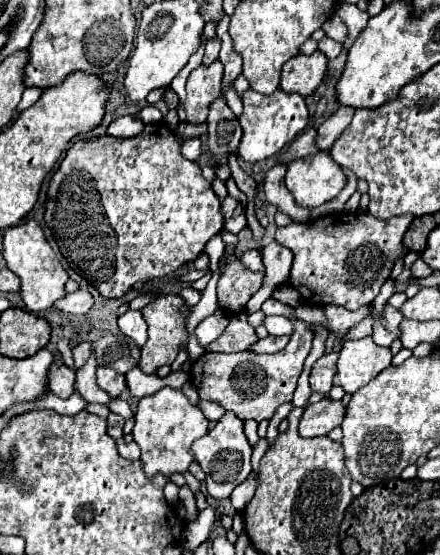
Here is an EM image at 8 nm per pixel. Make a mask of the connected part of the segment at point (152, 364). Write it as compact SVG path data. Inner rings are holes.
M163 295L149 305L141 309L143 319L147 321L147 331L149 331L149 341L145 343L145 349L141 349L141 361L139 369L143 373L155 373L161 365L171 365L179 353L179 345L187 343L187 315L189 309L183 307L183 299L179 295Z

